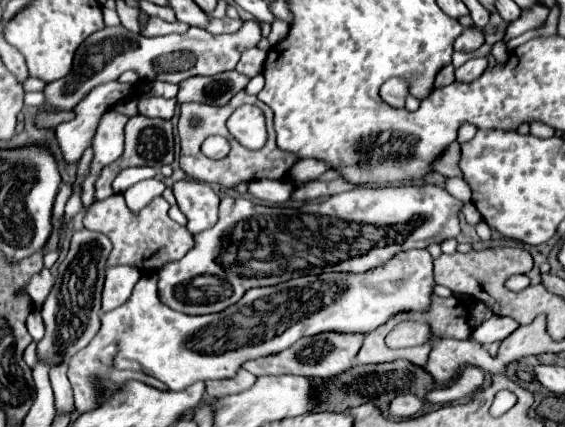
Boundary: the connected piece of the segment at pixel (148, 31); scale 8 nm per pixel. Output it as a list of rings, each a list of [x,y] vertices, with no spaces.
[[[148,16],[148,24],[140,30],[140,36],[164,36],[164,34],[182,34],[188,30],[189,25],[174,21],[166,22],[156,18],[156,16]]]

